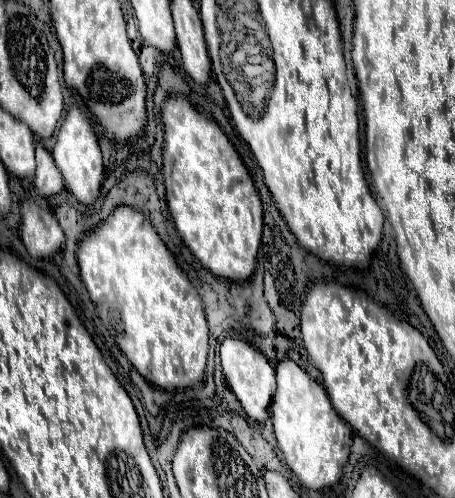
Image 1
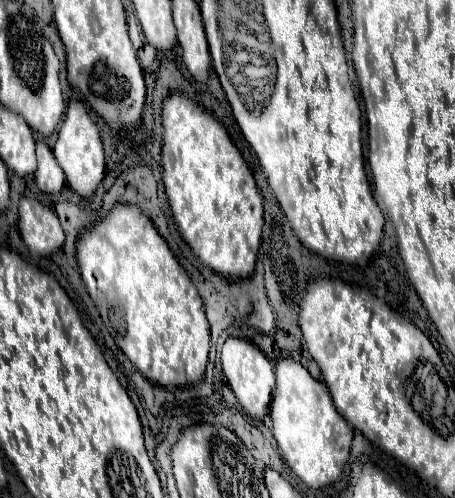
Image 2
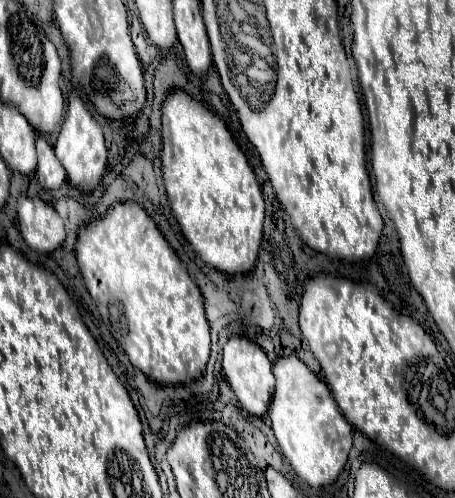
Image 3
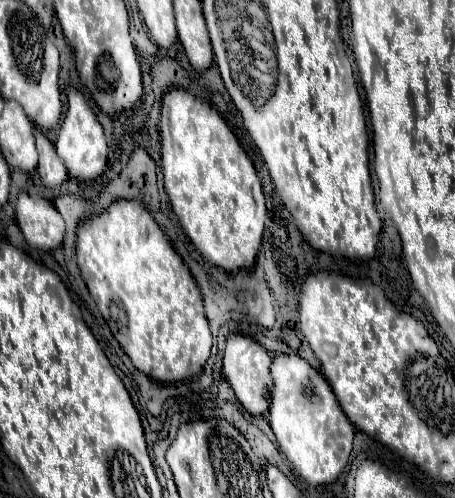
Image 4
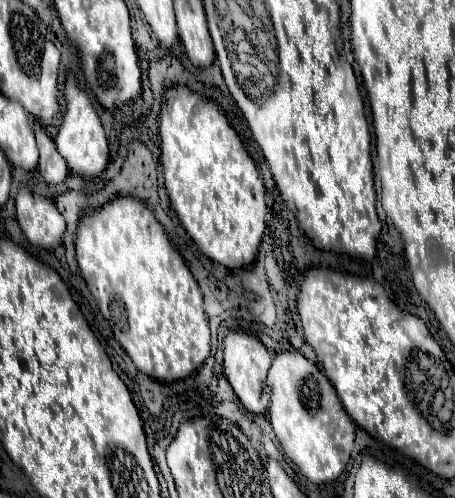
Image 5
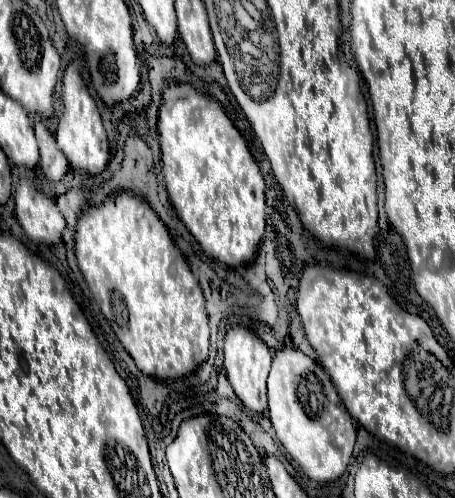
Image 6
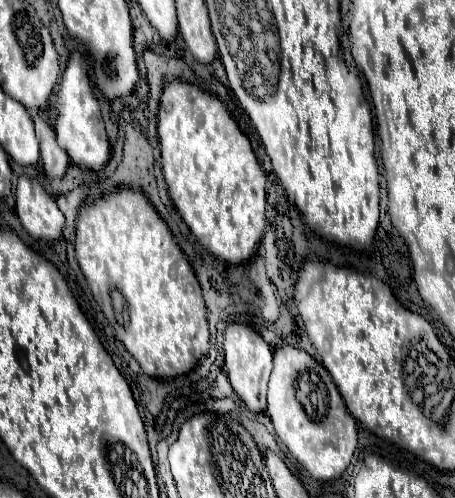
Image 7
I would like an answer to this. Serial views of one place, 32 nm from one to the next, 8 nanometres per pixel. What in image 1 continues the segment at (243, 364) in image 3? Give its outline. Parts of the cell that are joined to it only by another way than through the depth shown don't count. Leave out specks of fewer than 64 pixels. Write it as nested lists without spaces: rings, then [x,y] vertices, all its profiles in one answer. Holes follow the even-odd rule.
[[[226,338],[220,346],[220,362],[224,368],[226,382],[228,382],[230,390],[234,392],[234,396],[238,398],[238,402],[242,404],[248,418],[252,418],[254,422],[260,422],[260,424],[266,422],[270,418],[270,402],[276,392],[276,372],[270,366],[270,362],[266,360],[266,356],[244,340]]]

